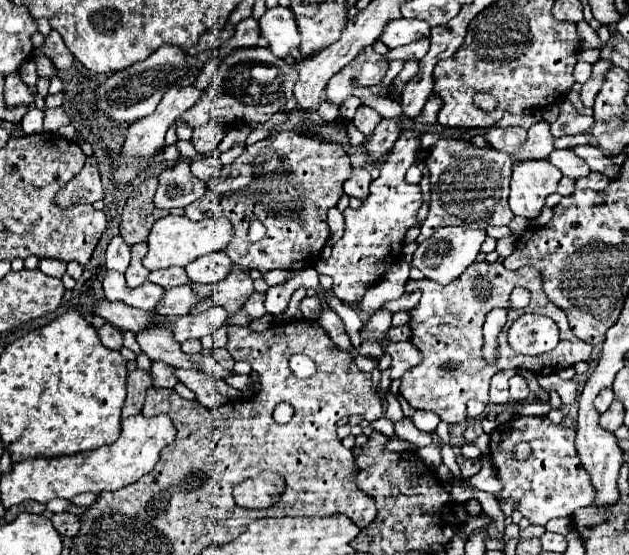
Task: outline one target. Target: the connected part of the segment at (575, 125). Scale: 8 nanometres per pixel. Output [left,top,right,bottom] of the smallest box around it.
[551,99,593,137]

